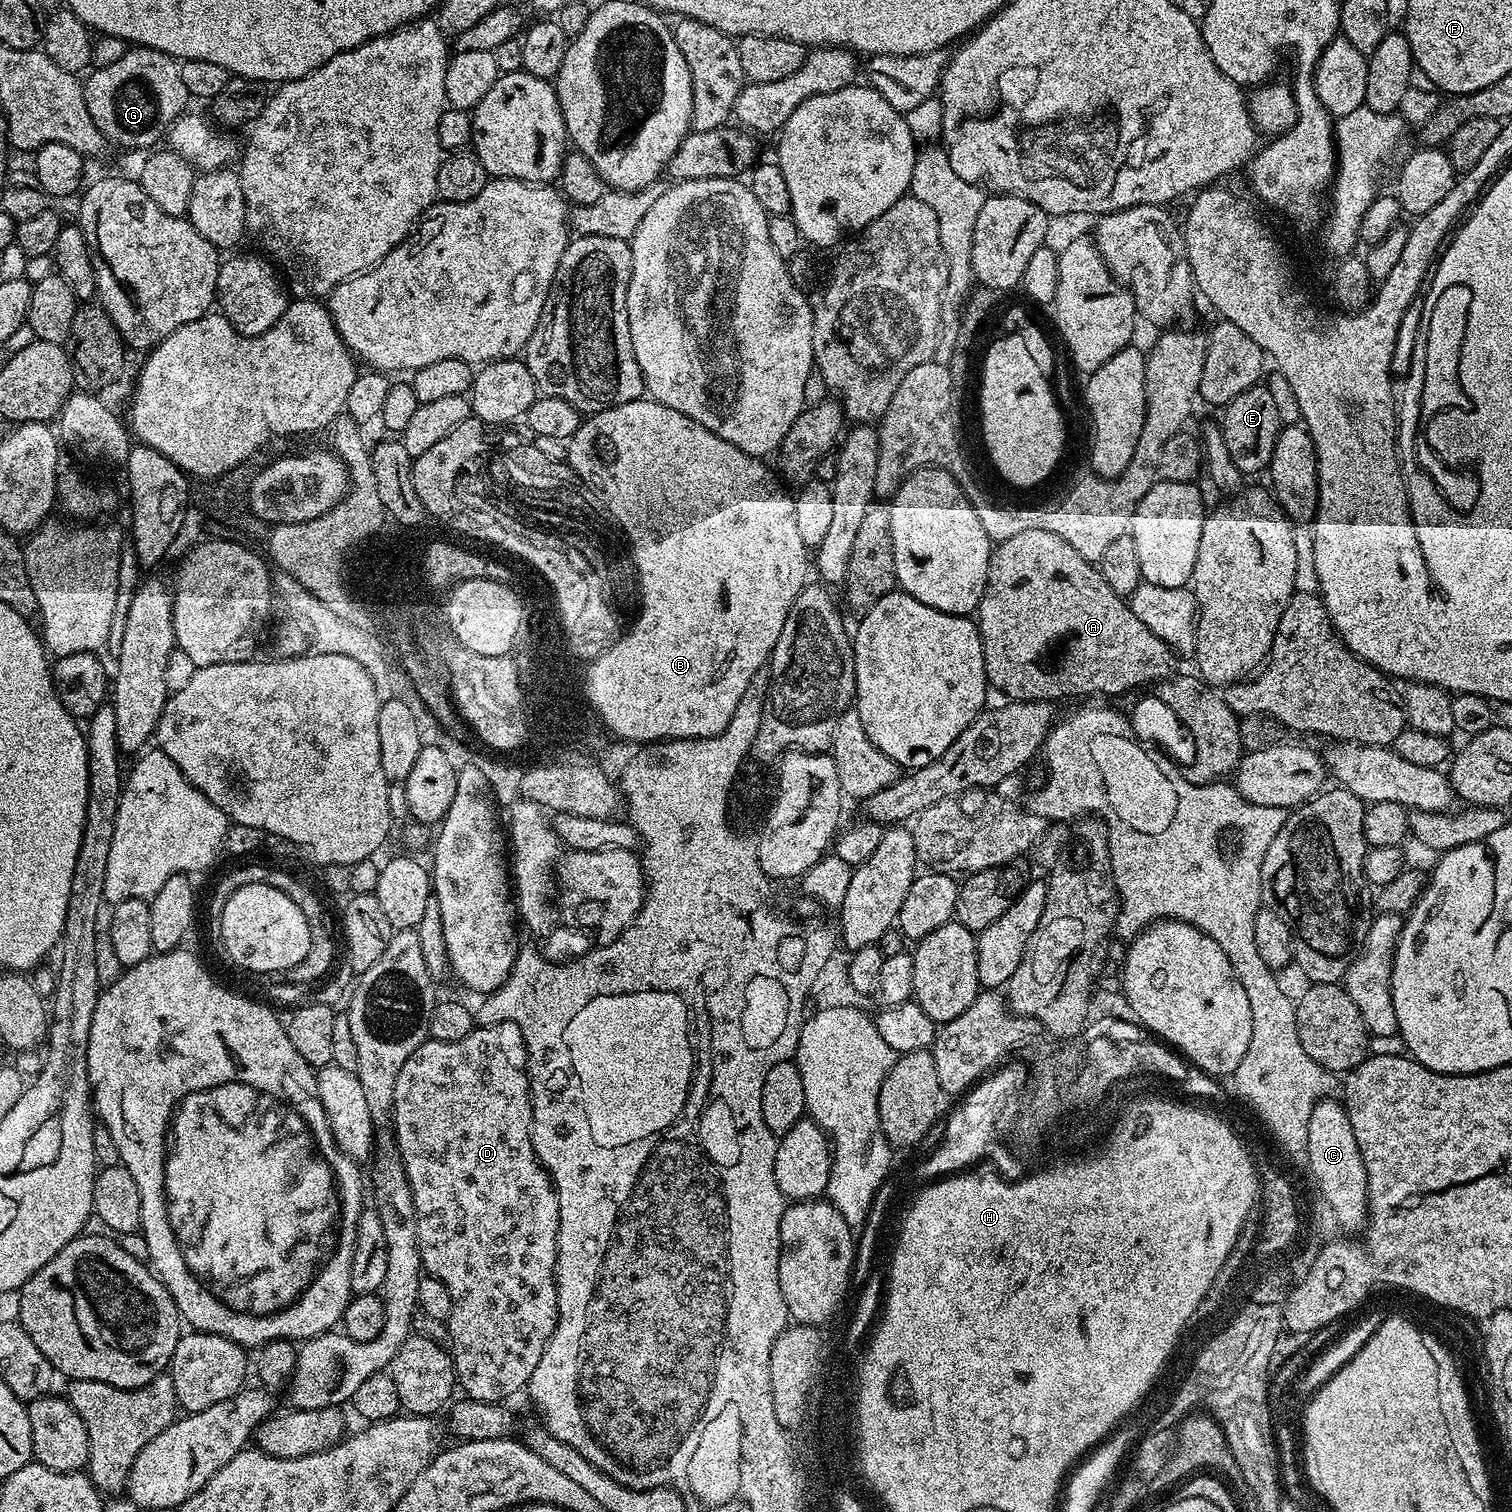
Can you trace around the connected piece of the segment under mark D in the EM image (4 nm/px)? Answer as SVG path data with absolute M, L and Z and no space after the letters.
M502 1022L477 1026L466 1038L458 1042L438 1042L431 1038L424 1041L406 1058L406 1066L398 1073L398 1082L394 1082L394 1106L390 1117L394 1129L394 1147L404 1164L410 1182L416 1211L416 1237L420 1248L420 1263L429 1276L438 1278L446 1290L450 1290L450 1318L446 1322L450 1343L452 1365L456 1368L459 1387L464 1388L463 1395L470 1400L481 1400L487 1404L500 1404L507 1396L515 1392L523 1393L528 1387L528 1379L534 1374L534 1366L542 1362L542 1354L550 1342L558 1322L558 1294L556 1293L556 1243L560 1211L556 1187L552 1178L536 1156L532 1145L532 1097L528 1086L528 1073L516 1065L508 1048L517 1047L522 1041L522 1030L514 1022Z

